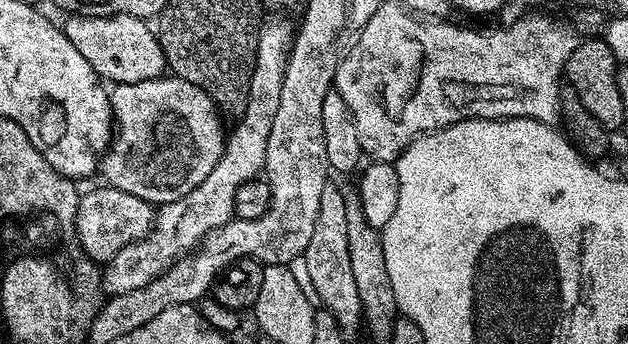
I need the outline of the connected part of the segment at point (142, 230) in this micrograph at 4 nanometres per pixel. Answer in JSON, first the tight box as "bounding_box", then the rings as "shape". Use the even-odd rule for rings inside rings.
{"bounding_box":[77,187,155,263],"shape":[[[100,187],[101,189],[93,189],[90,193],[82,192],[77,199],[77,238],[83,247],[83,251],[87,251],[87,255],[91,260],[98,263],[108,263],[115,254],[123,251],[123,247],[127,247],[131,243],[141,241],[144,237],[149,236],[149,231],[153,227],[153,219],[155,216],[154,206],[148,201],[139,199],[135,195],[127,195],[127,191],[119,191],[108,187]]]}

